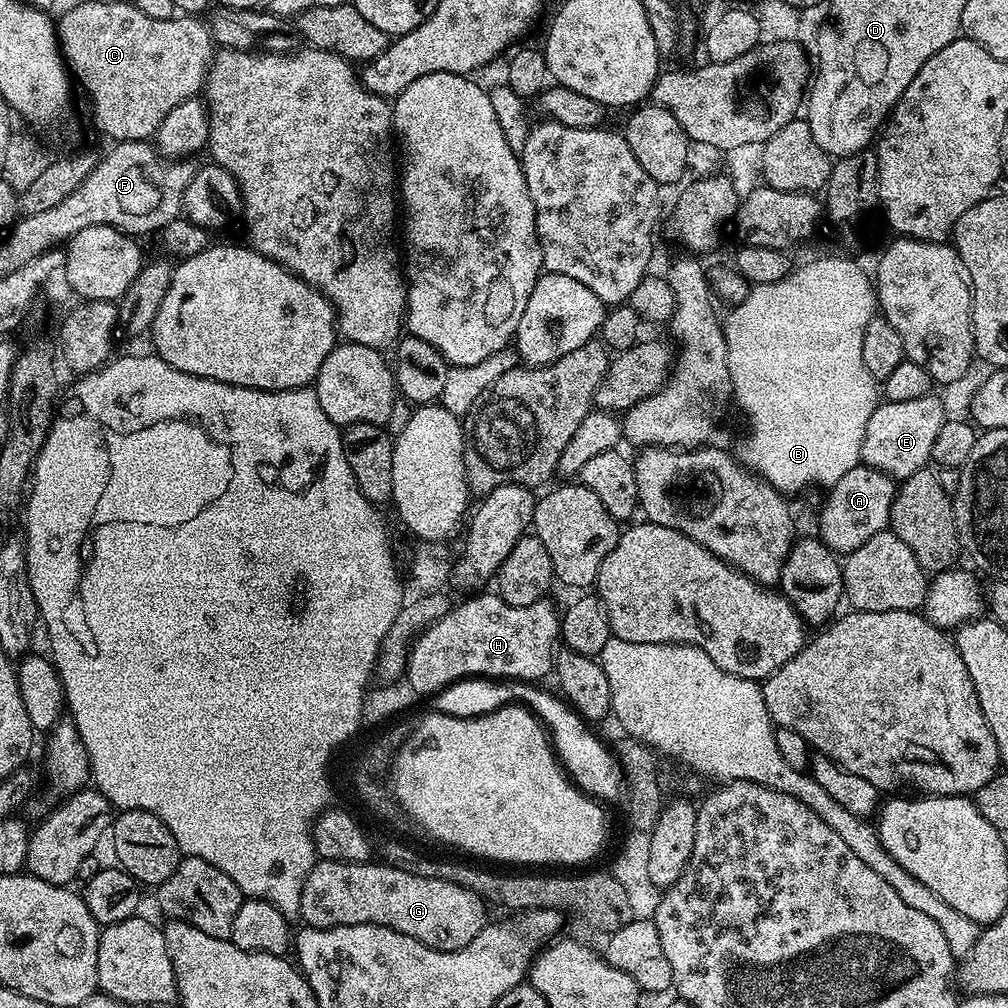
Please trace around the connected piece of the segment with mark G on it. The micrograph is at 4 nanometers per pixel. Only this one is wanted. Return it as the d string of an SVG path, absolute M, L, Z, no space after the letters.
M320 860L312 869L306 878L306 882L302 886L302 902L300 903L299 919L303 921L309 928L337 928L340 924L377 924L378 926L386 926L398 930L402 934L412 936L418 942L422 942L431 948L437 948L443 952L453 952L462 946L466 946L470 942L474 942L474 938L478 938L478 934L484 929L485 924L489 923L489 909L486 907L486 901L478 894L474 894L474 890L466 890L462 886L454 886L454 882L442 882L438 878L422 878L415 876L406 871L405 868L388 864L376 864L377 862L369 862L367 864L343 864L342 862L334 862L333 860Z

